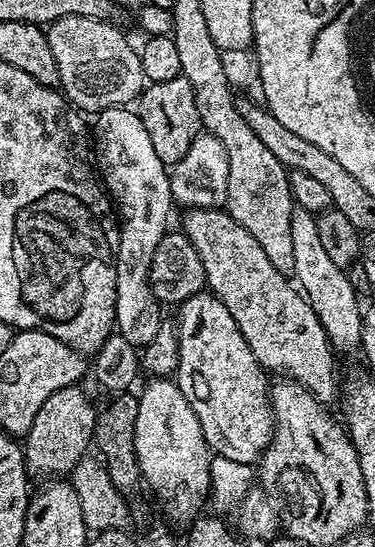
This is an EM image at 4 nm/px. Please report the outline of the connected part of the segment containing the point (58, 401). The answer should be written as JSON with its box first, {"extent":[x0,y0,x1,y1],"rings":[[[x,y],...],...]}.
{"extent":[23,385,98,477],"rings":[[[74,385],[55,389],[47,401],[43,401],[43,409],[35,413],[35,421],[31,429],[23,437],[25,453],[25,469],[30,476],[41,477],[68,476],[81,459],[86,458],[91,444],[94,442],[93,430],[96,427],[98,408],[81,392],[80,386]]]}

